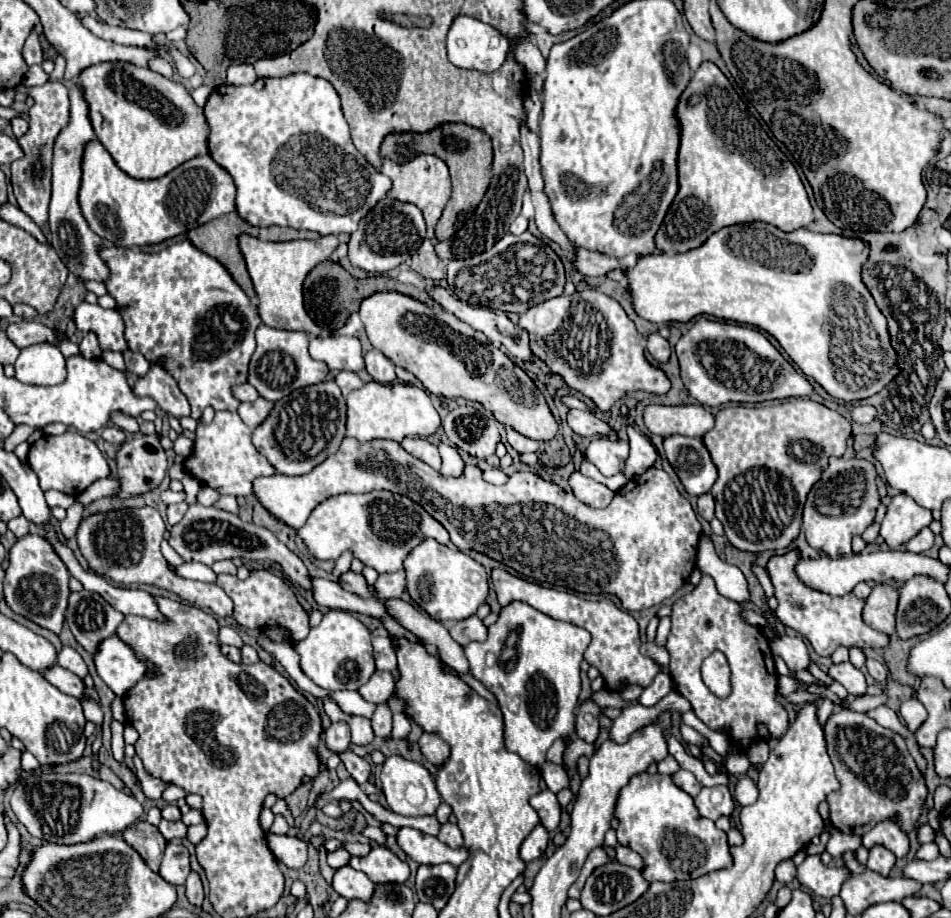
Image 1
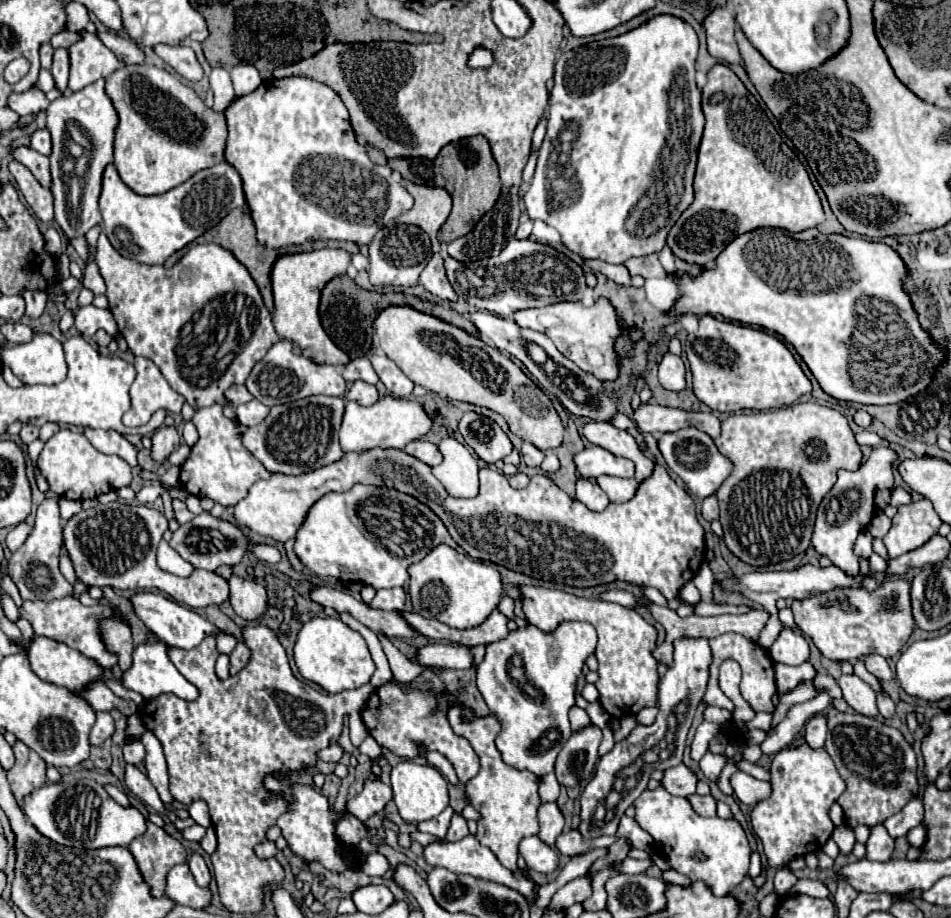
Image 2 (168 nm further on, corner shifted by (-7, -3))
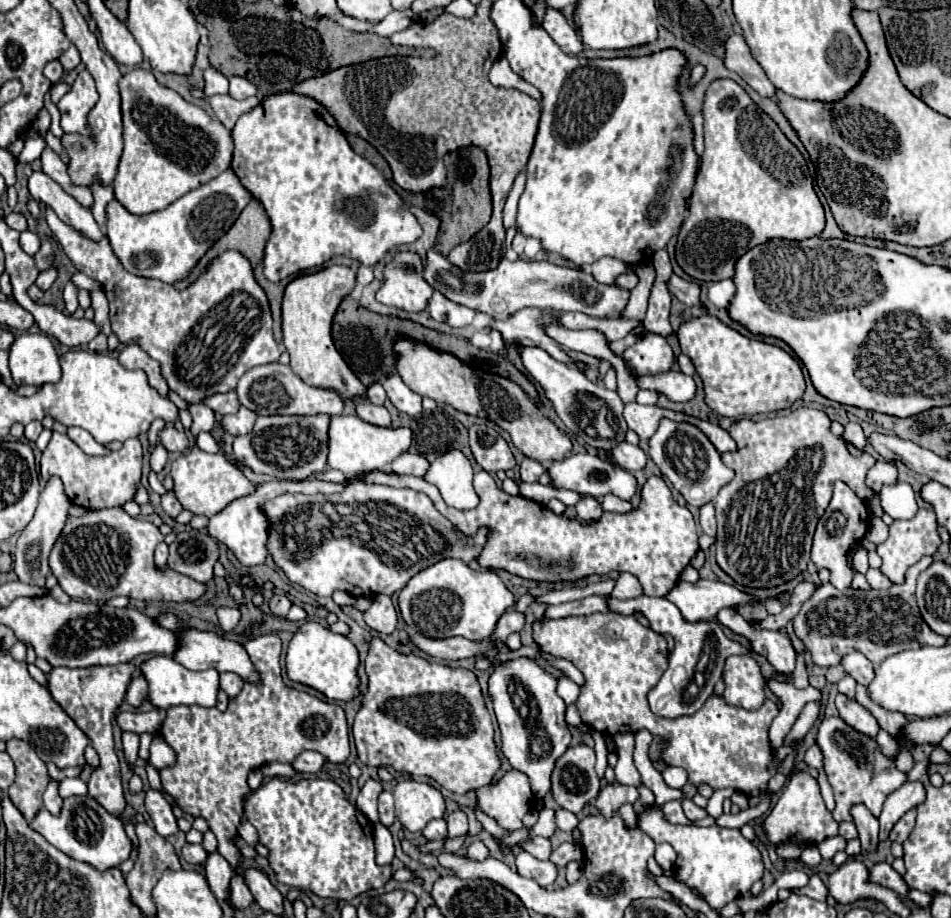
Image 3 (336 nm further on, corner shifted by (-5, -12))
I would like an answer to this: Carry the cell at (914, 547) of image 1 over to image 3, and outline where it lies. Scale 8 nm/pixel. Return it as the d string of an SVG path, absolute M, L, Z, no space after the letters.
M870 568L870 570L866 572L866 580L868 580L870 586L876 588L876 590L880 590L880 588L890 588L890 586L892 586L892 582L890 582L880 570L874 570L874 568Z

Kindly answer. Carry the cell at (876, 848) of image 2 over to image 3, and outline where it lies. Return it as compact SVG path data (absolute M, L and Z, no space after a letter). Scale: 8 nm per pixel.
M854 806L852 808L852 816L854 816L854 824L858 828L860 834L860 842L862 842L862 850L864 852L876 852L878 850L878 818L870 816L870 812L866 808Z

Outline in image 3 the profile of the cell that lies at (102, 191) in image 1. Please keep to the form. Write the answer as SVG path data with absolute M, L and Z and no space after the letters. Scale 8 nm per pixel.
M226 170L158 212L138 216L128 212L116 198L110 200L106 206L106 236L116 258L130 274L174 284L176 280L186 278L206 250L230 230L250 200L252 196L248 194L246 200L246 188L240 184L238 176L232 170Z

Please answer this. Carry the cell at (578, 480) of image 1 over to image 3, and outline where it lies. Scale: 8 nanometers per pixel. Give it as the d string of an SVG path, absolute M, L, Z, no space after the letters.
M582 496L580 502L576 504L576 512L578 512L578 516L580 516L582 520L594 522L594 520L598 520L598 518L602 516L602 506L600 506L600 502L598 502L596 498L592 498L592 496Z

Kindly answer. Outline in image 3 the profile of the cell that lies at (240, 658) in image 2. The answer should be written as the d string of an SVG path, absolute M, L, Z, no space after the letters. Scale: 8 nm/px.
M222 672L220 674L220 688L230 696L230 698L234 698L240 690L242 690L242 678L238 676L238 674L234 674L234 672Z

